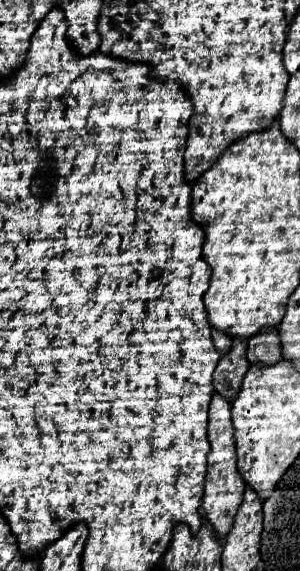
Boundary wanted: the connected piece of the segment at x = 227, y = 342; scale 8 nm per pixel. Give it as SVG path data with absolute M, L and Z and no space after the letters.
M212 330L212 342L220 356L228 354L228 350L232 348L232 340L228 338L228 334L218 334L218 330Z

